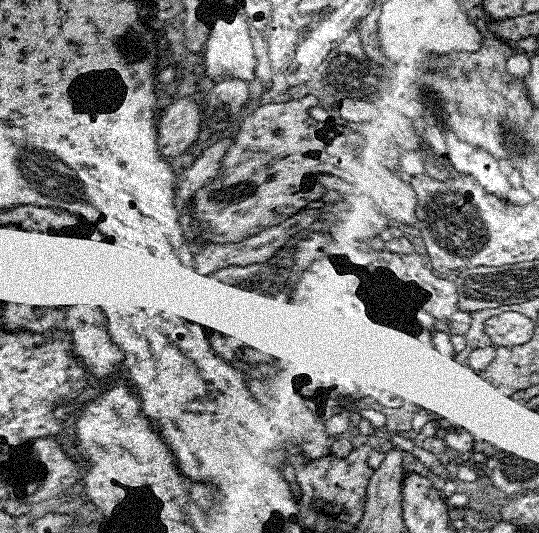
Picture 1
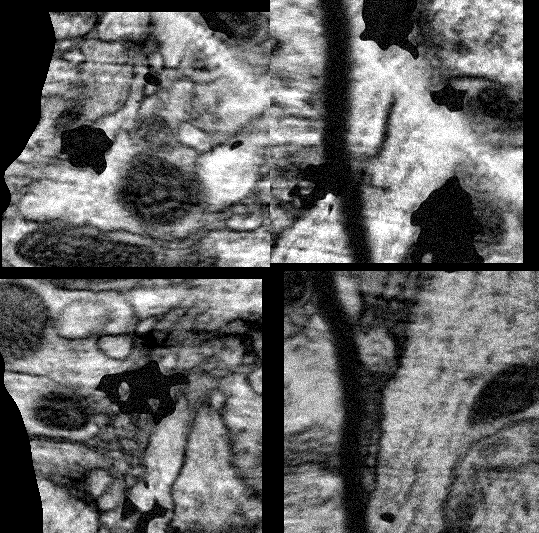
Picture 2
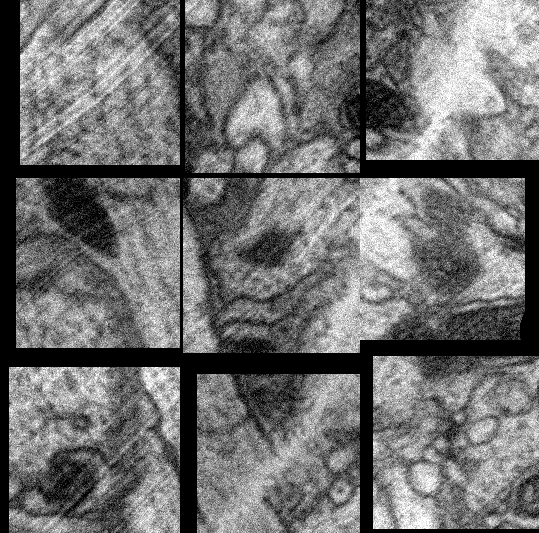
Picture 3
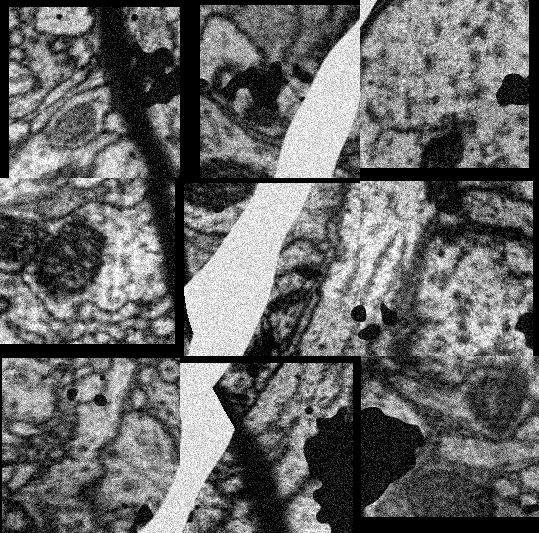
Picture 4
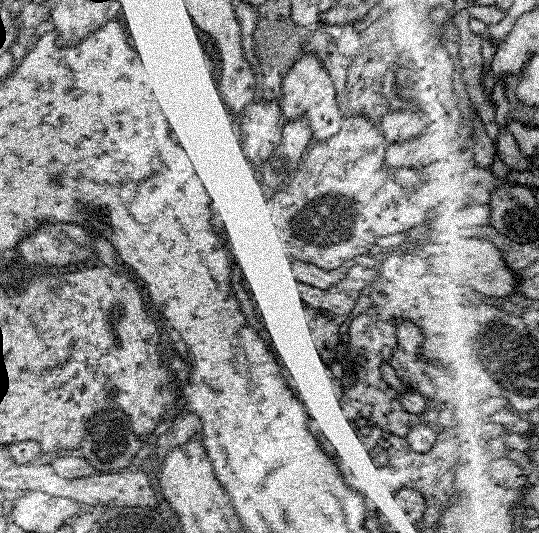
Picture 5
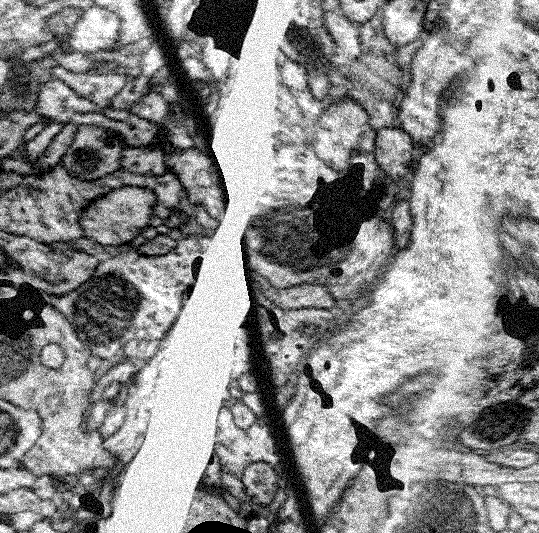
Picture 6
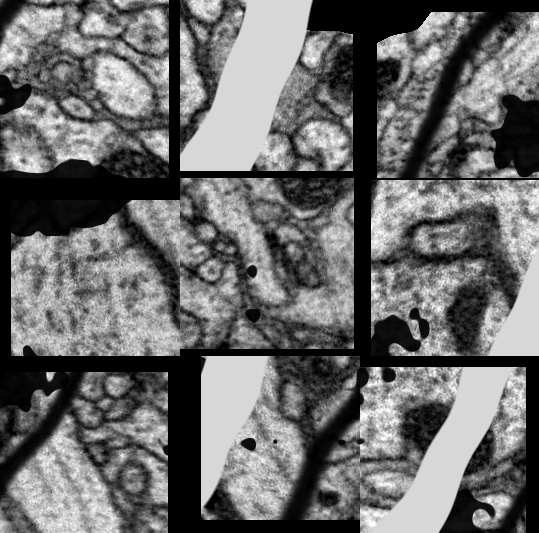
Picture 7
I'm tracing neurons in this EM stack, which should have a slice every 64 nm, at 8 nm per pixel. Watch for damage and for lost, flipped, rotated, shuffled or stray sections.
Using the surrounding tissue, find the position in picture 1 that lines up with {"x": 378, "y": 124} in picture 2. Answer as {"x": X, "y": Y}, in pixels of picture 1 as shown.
{"x": 183, "y": 457}

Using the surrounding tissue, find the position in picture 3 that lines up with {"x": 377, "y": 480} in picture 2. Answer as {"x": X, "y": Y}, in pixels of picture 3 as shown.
{"x": 209, "y": 322}

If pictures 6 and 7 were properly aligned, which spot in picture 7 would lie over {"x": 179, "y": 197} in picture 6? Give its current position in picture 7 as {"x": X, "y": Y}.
{"x": 61, "y": 51}

